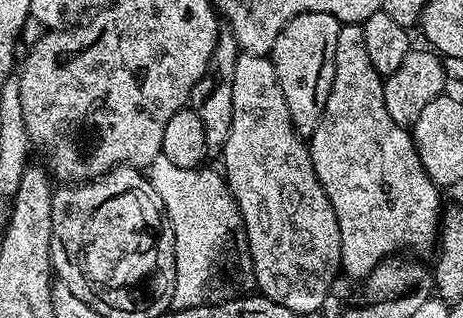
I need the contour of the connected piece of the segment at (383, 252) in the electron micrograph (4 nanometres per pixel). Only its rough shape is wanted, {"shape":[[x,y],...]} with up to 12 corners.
{"shape":[[340,24],[309,138],[362,279],[439,236],[440,186]]}

